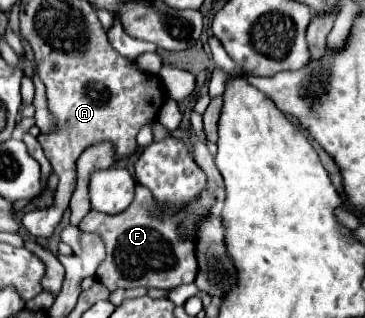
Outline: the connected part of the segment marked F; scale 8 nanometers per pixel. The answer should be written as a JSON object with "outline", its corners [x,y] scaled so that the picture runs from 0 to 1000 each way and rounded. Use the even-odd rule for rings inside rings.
{"outline":[[[373,582],[373,626],[329,676],[274,676],[274,664],[247,664],[214,714],[225,726],[279,739],[285,764],[296,764],[296,814],[285,814],[285,827],[263,852],[268,884],[301,921],[312,921],[318,909],[362,903],[466,915],[499,890],[526,890],[542,852],[532,808],[537,689],[581,645],[586,619],[575,607],[559,607],[537,638],[526,638],[526,664],[499,664],[482,676],[438,670],[416,632],[411,601],[389,582]]]}

